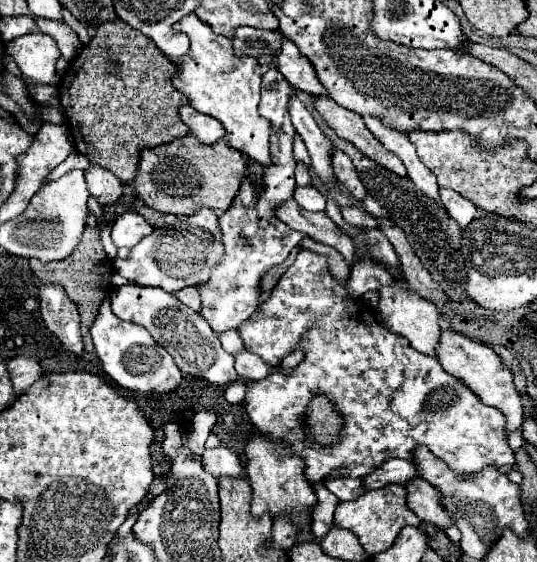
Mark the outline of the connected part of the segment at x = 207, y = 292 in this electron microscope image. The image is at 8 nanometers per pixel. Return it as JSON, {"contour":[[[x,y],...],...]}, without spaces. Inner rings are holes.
{"contour":[[[235,198],[231,208],[219,216],[219,226],[223,230],[225,254],[219,260],[219,264],[213,268],[211,280],[199,286],[199,294],[203,302],[201,316],[209,322],[215,334],[221,334],[229,328],[239,328],[239,324],[245,322],[257,310],[259,280],[263,272],[275,264],[281,264],[303,238],[303,234],[287,228],[287,224],[283,224],[279,218],[271,220],[271,224],[265,230],[259,228],[255,208],[243,206],[239,198]],[[241,236],[249,240],[249,246],[245,246]]]}

